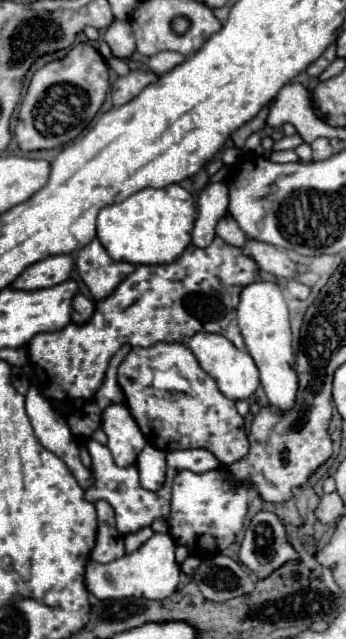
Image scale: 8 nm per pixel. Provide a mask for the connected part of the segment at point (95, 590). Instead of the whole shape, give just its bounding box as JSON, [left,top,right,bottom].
[85,533,179,599]

